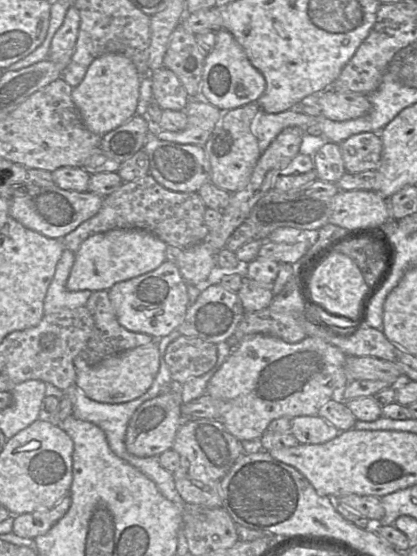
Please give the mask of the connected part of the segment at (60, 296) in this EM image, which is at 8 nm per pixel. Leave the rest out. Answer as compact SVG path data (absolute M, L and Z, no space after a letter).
M67 248L63 251L44 300L44 315L57 313L62 309L86 306L92 291L71 292L66 288L66 282L75 262L75 254Z

